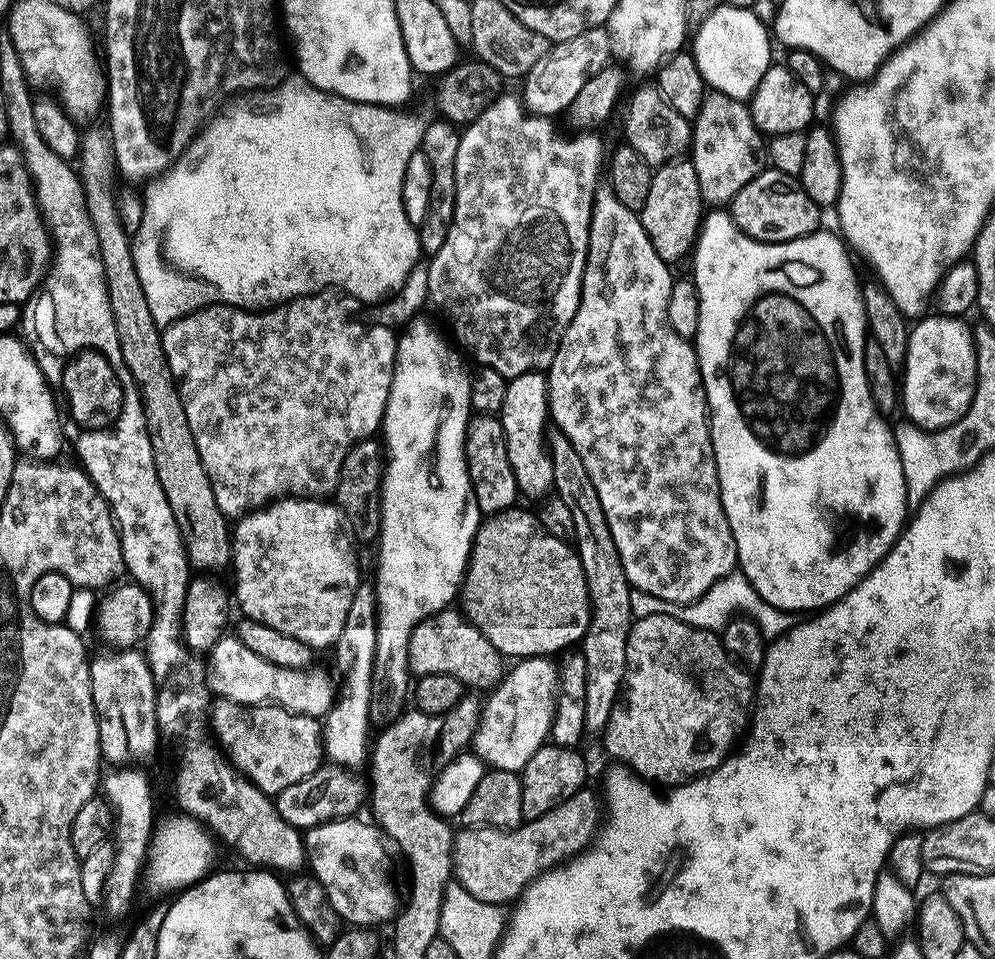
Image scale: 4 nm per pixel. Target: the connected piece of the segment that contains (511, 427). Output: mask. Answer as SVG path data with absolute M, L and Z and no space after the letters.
M543 371L523 372L508 380L506 396L498 413L500 425L504 428L506 454L514 470L521 493L526 497L543 498L553 491L556 480L549 445L546 443L544 427L550 424L548 407L548 377Z

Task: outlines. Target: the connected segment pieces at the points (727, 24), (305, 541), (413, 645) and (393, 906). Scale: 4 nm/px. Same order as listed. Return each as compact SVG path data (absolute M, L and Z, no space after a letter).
M721 3L719 8L714 9L705 20L695 29L696 41L690 44L690 51L696 58L696 65L702 74L705 85L709 89L719 90L726 93L735 100L751 101L752 92L762 82L762 74L773 63L772 48L768 45L770 42L770 32L762 21L756 17L755 11L747 8L731 8L728 3Z
M268 506L263 510L253 510L235 521L231 537L232 564L236 568L237 580L236 600L247 619L274 626L274 630L298 638L298 642L306 642L314 650L331 649L346 626L350 604L354 601L356 588L362 583L354 537L347 523L341 528L280 528L276 516L280 516L280 508Z
M445 610L427 616L414 626L408 638L408 666L417 677L430 674L450 674L469 689L491 689L506 675L506 660L500 651L469 624L463 611Z
M341 818L328 820L316 828L307 829L306 853L308 864L315 883L323 889L327 903L332 903L332 908L344 920L349 920L352 926L372 926L380 924L383 920L391 921L398 911L396 892L388 885L388 872L384 869L384 848L380 845L382 836L371 823L363 824L360 818Z

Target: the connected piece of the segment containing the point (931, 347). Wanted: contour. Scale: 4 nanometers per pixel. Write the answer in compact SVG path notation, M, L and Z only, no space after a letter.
M925 315L911 325L908 352L902 361L902 412L904 408L905 417L925 430L945 428L962 418L976 389L975 345L970 328L968 332L963 319L935 315Z

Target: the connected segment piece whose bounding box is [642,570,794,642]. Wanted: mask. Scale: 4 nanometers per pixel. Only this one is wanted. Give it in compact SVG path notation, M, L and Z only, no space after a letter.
M734 570L729 576L724 576L718 582L714 582L714 586L706 590L706 594L702 594L689 604L666 602L657 596L644 596L642 602L644 602L643 615L666 614L670 618L678 618L678 622L686 622L695 628L715 633L723 630L736 613L742 613L756 621L760 633L768 642L775 640L777 636L784 635L794 624L793 613L783 612L780 608L770 606L770 602L762 599L758 590L754 590L752 583L739 570Z

